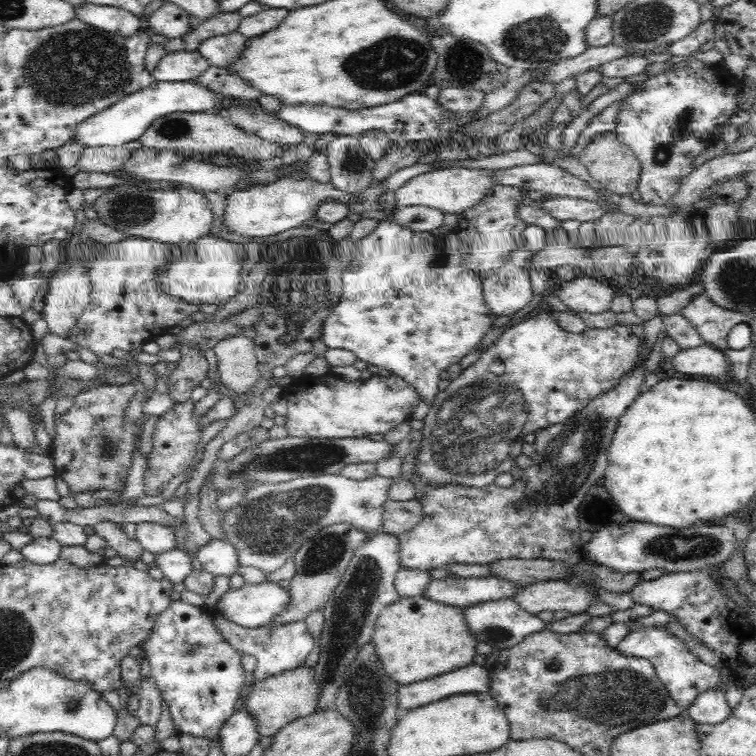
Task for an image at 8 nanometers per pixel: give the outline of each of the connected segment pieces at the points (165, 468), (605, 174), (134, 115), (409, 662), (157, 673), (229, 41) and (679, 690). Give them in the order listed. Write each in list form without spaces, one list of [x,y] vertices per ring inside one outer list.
[[[194,401],[174,403],[169,412],[160,417],[153,435],[152,454],[147,457],[146,472],[144,474],[145,495],[157,496],[168,487],[171,480],[178,474],[190,468],[197,453],[197,445],[201,440],[204,428],[199,428],[199,421],[203,417],[196,417],[193,413]]]
[[[614,130],[598,134],[586,145],[578,157],[588,169],[590,176],[597,180],[608,193],[630,196],[635,194],[640,180],[640,161]]]
[[[193,81],[159,82],[150,87],[130,93],[125,99],[118,100],[98,114],[90,116],[76,126],[76,134],[70,141],[80,141],[82,147],[134,146],[138,136],[142,134],[160,116],[172,112],[209,112],[215,114],[228,106],[231,96],[214,92],[208,87],[202,87]]]
[[[424,596],[401,598],[378,615],[371,640],[384,670],[399,685],[426,680],[472,663],[476,639],[470,633],[461,608],[451,607]]]
[[[172,601],[156,618],[150,636],[142,643],[144,658],[151,666],[151,676],[168,707],[179,734],[211,739],[234,711],[244,683],[242,660],[245,656],[234,649],[214,625],[214,613],[205,606]]]
[[[236,30],[207,38],[197,49],[209,66],[230,67],[242,56],[248,40]]]
[[[630,625],[628,634],[620,641],[616,648],[627,657],[638,657],[649,660],[655,668],[658,677],[667,688],[670,697],[676,702],[682,712],[704,692],[713,690],[721,684],[721,667],[712,667],[695,656],[688,646],[670,633],[663,625],[660,627],[646,628],[645,626]]]

